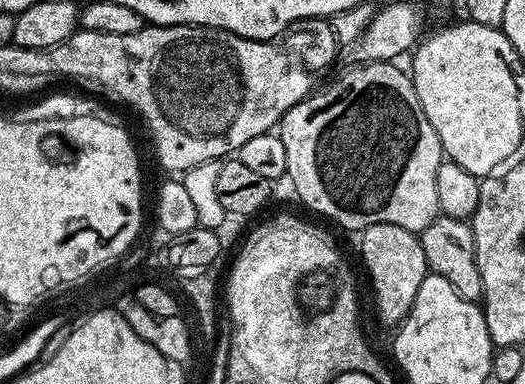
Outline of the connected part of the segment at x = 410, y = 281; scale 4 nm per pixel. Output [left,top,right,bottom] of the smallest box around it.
[360,224,428,326]

